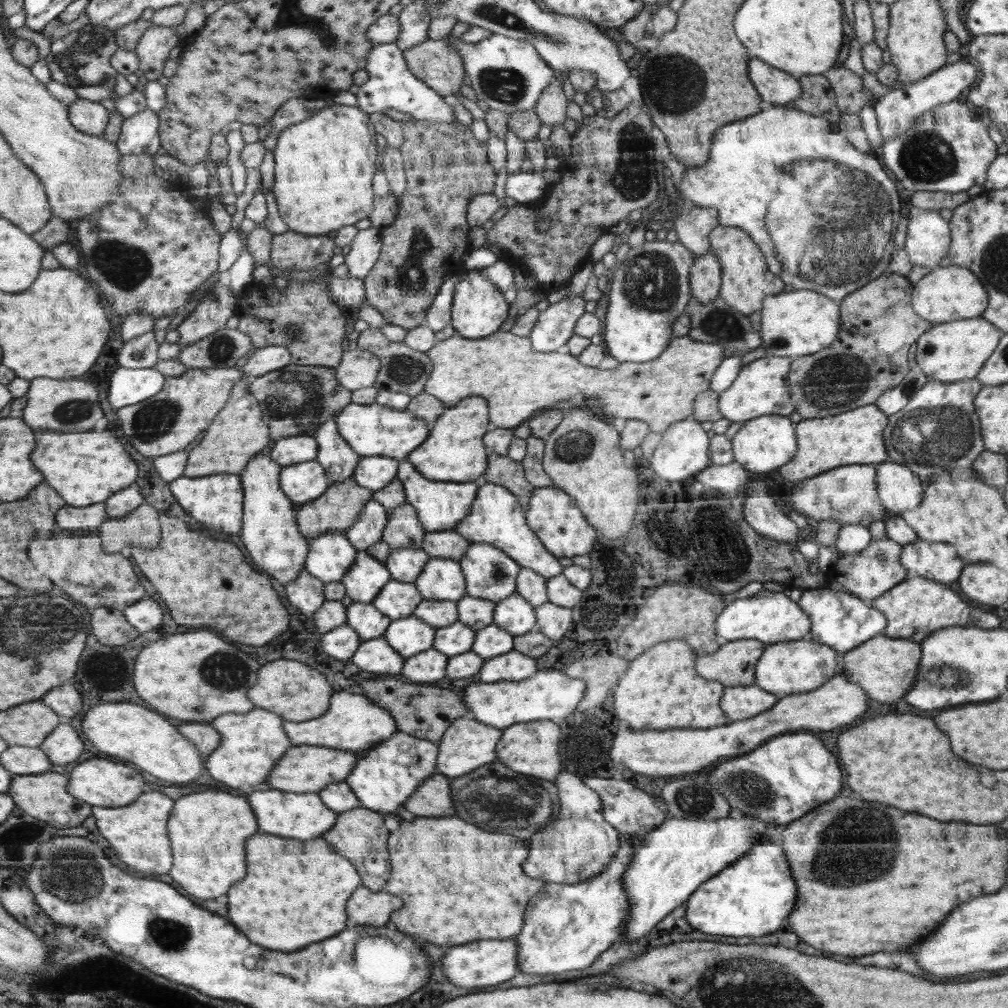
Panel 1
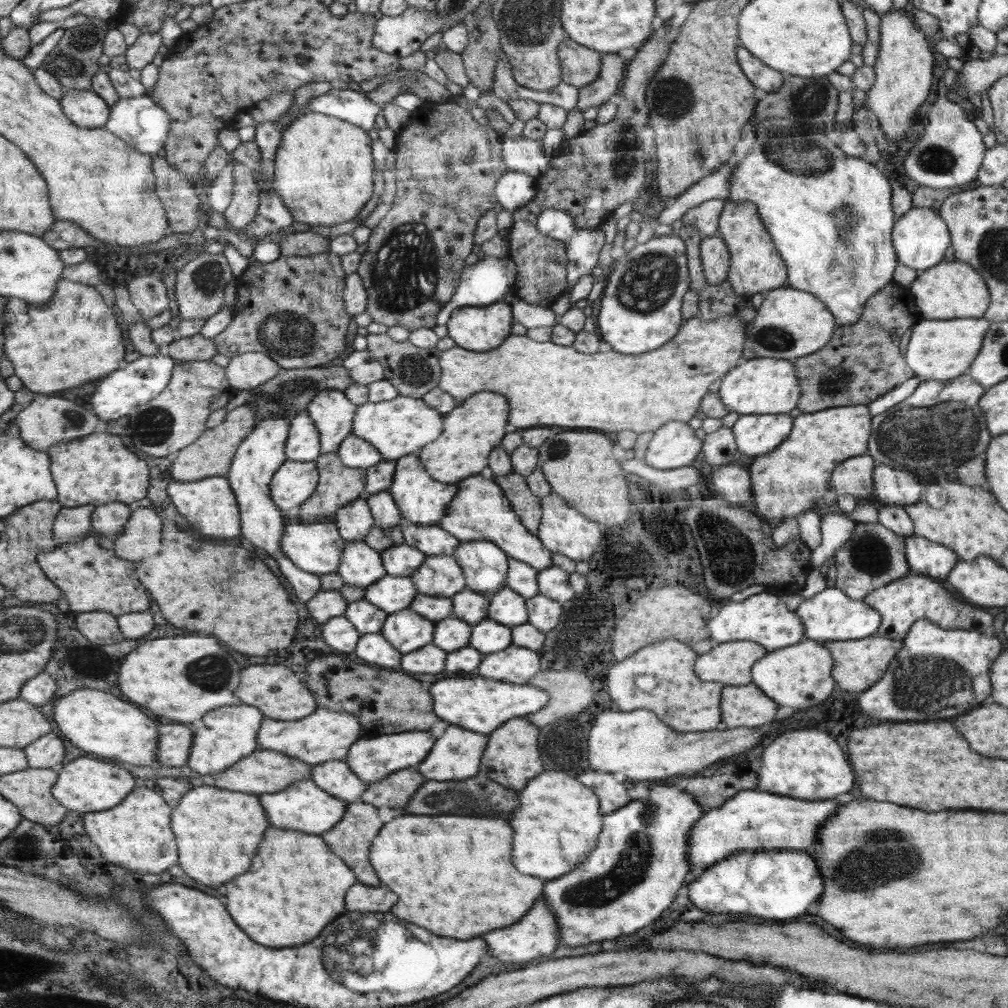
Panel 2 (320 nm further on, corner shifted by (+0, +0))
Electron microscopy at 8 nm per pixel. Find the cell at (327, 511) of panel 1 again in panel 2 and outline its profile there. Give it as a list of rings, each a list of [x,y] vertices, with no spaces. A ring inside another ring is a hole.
[[[335,452],[321,453],[315,463],[319,472],[318,488],[306,502],[302,503],[302,506],[299,506],[299,510],[296,512],[300,514],[302,522],[306,524],[322,520],[333,520],[334,514],[337,514],[338,510],[364,495],[365,482],[368,478],[366,469],[347,467]]]

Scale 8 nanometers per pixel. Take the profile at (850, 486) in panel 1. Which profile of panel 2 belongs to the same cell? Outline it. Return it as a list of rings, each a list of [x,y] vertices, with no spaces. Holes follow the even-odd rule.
[[[868,452],[857,457],[842,461],[833,472],[830,479],[830,490],[836,494],[851,494],[859,503],[864,502],[866,496],[872,494],[872,470],[874,468],[873,455]]]

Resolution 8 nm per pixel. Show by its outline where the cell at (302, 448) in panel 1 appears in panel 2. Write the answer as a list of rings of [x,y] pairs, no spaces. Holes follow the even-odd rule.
[[[306,412],[296,414],[294,430],[289,430],[289,433],[290,446],[285,448],[285,453],[290,454],[288,460],[316,461],[321,456],[321,433]]]

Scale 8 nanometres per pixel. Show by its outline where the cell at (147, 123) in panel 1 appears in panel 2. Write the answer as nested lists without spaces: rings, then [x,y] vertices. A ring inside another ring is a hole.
[[[148,94],[141,97],[119,98],[113,105],[114,118],[110,118],[110,126],[103,126],[106,130],[118,135],[141,154],[156,156],[158,151],[165,147],[171,120],[164,108],[154,104]]]

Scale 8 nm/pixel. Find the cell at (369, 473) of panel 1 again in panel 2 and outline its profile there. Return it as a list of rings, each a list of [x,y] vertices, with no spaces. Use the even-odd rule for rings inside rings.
[[[353,430],[341,440],[336,453],[342,463],[355,469],[368,470],[384,460],[384,456],[377,447],[372,446],[366,439],[355,435]]]

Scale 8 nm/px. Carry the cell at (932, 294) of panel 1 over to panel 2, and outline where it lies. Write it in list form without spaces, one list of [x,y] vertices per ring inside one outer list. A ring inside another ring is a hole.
[[[956,258],[919,272],[911,285],[923,318],[929,321],[980,318],[991,301],[990,291],[978,271],[970,263],[958,261]]]

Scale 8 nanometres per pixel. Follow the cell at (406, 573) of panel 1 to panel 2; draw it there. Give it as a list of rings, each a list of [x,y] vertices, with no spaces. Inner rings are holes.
[[[403,542],[380,552],[385,570],[392,576],[407,576],[418,570],[427,557],[417,547],[408,546]]]

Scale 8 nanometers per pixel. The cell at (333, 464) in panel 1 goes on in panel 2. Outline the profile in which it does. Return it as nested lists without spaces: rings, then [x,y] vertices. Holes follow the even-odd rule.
[[[321,389],[307,404],[310,418],[321,433],[321,452],[337,452],[341,440],[353,430],[357,406],[340,390]]]

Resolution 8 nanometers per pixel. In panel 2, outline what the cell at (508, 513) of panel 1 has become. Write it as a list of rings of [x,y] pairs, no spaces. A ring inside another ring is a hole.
[[[478,476],[478,478],[466,478],[466,482],[458,481],[458,486],[462,486],[458,490],[458,498],[454,498],[450,514],[446,514],[442,522],[438,522],[440,528],[464,543],[477,540],[497,543],[510,559],[529,563],[539,571],[553,565],[553,551],[546,547],[537,535],[530,534],[526,530],[496,481]]]

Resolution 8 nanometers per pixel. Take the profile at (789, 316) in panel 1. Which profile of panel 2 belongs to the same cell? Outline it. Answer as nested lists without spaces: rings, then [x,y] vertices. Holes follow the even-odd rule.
[[[778,287],[765,292],[764,300],[749,327],[748,347],[757,357],[798,360],[825,349],[837,325],[836,316],[809,291]]]

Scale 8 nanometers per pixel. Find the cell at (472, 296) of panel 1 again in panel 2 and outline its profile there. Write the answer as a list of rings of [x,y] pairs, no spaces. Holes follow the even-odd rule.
[[[502,300],[492,305],[462,306],[445,324],[448,336],[465,350],[478,353],[498,347],[511,335],[512,310]]]

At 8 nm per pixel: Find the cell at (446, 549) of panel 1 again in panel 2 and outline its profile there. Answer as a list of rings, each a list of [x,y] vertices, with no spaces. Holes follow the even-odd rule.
[[[405,523],[403,543],[417,547],[425,555],[451,555],[461,543],[438,524],[418,525]]]

